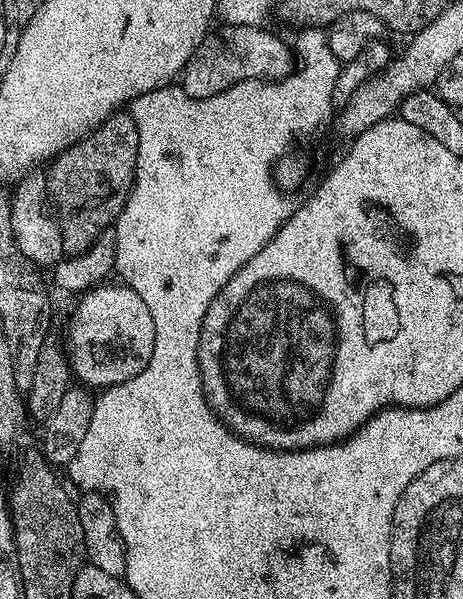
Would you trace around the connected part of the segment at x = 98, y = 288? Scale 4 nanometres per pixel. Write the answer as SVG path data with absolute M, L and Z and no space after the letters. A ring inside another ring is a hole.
M99 284L84 291L75 299L76 307L68 318L68 350L66 346L66 357L71 373L77 383L85 387L100 386L107 388L117 386L142 372L146 364L150 364L150 356L154 356L154 316L150 316L150 308L138 292L134 292L131 286L119 284L120 286L108 286Z

